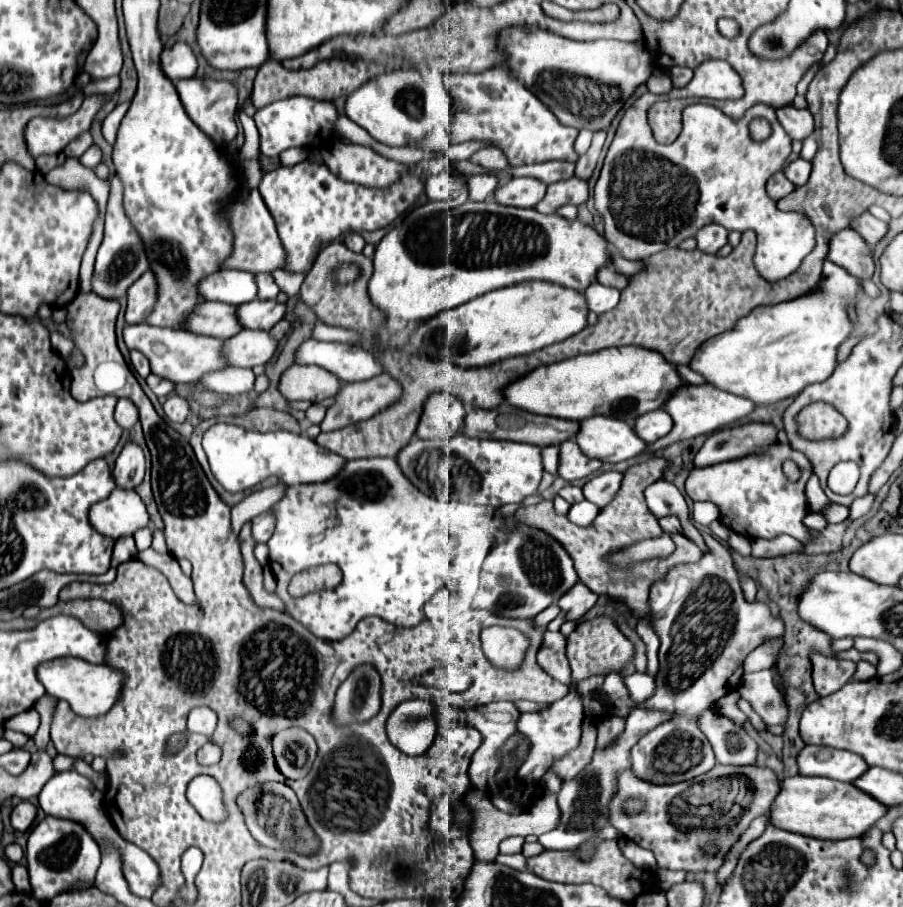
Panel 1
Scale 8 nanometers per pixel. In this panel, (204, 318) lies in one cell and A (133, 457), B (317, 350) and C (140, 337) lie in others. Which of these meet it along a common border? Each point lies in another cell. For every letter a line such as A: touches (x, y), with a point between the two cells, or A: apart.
A: apart
B: apart
C: touches (200, 334)

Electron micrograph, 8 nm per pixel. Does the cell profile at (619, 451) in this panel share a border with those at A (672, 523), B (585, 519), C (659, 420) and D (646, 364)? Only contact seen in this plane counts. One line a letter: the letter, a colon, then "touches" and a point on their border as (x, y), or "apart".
A: apart
B: apart
C: touches (638, 436)
D: touches (607, 417)

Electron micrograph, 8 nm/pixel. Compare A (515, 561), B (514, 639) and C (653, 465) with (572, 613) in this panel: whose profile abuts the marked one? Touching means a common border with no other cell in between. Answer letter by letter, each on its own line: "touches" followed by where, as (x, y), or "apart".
A: touches (567, 591)
B: apart
C: touches (589, 589)

